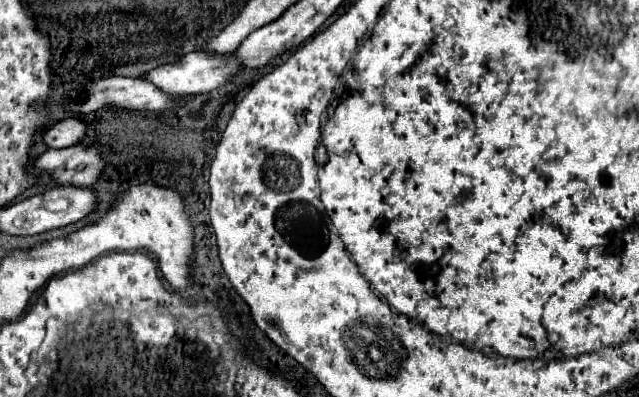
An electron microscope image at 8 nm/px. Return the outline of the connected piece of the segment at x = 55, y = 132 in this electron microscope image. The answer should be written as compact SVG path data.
M65 118L45 128L41 136L47 148L67 148L67 146L77 144L83 138L83 134L85 134L85 124L81 120Z

